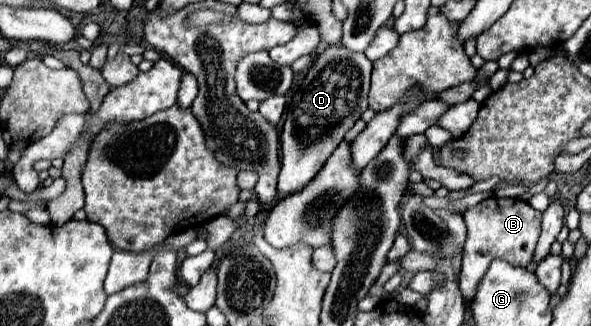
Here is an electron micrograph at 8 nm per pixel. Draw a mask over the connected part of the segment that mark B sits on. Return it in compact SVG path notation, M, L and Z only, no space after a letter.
M488 198L474 206L472 210L466 210L464 222L468 228L466 242L462 251L462 265L460 270L460 292L466 302L470 302L476 294L478 282L486 274L488 266L496 258L510 258L512 266L528 266L532 262L534 246L540 236L540 222L542 212L534 210L528 202L518 198Z

